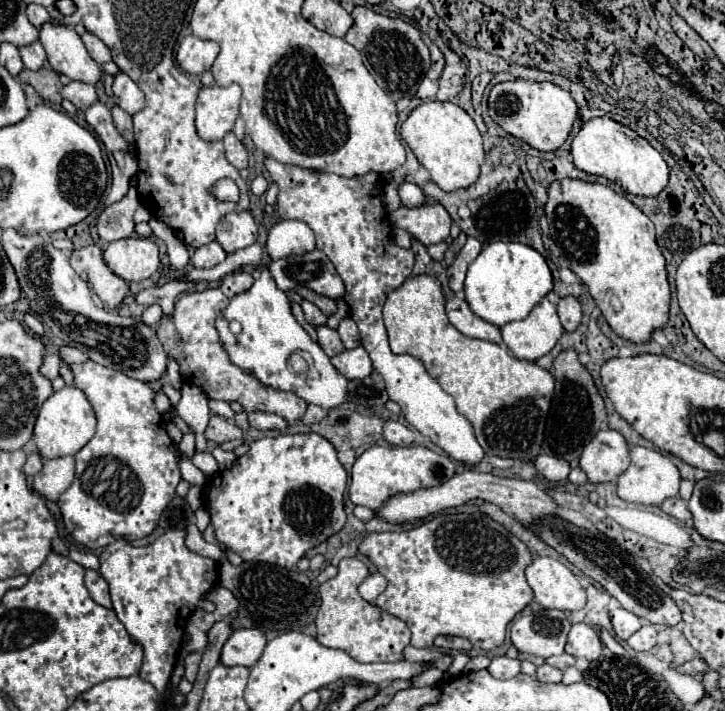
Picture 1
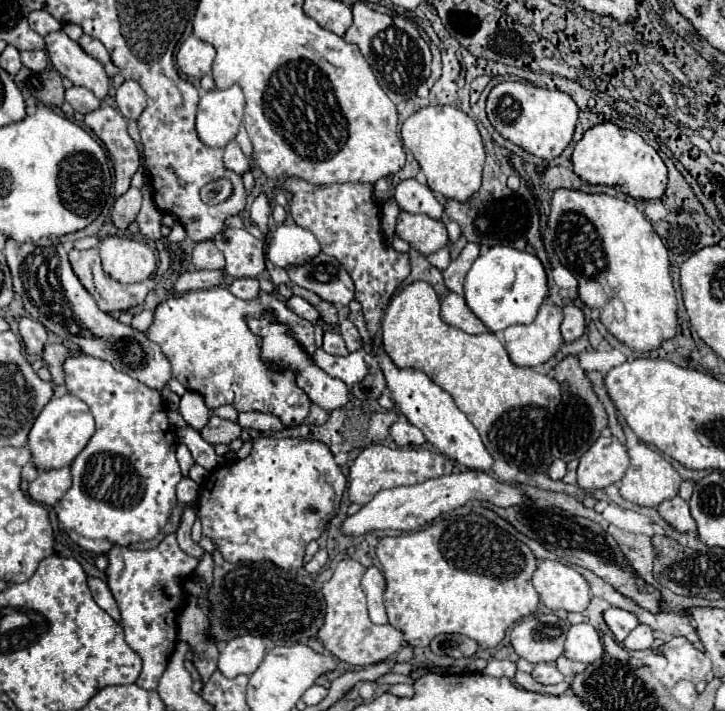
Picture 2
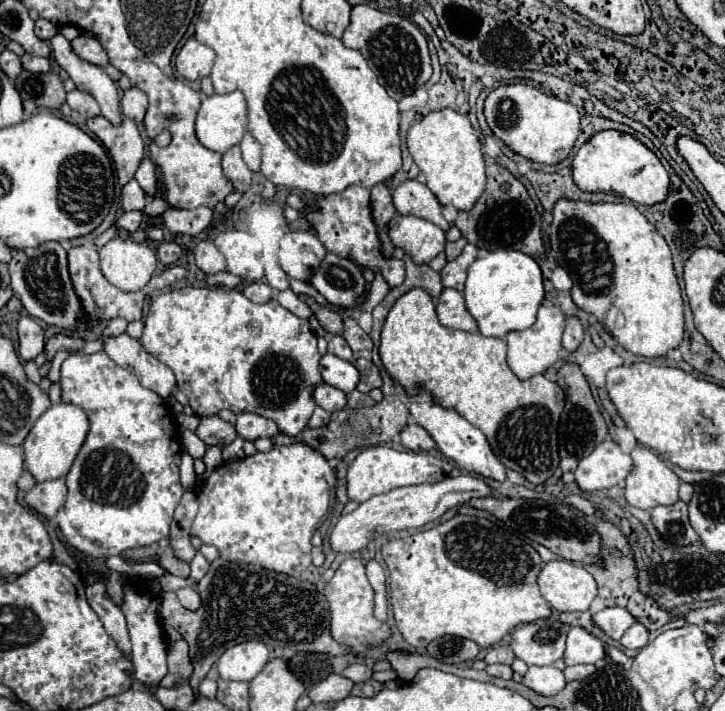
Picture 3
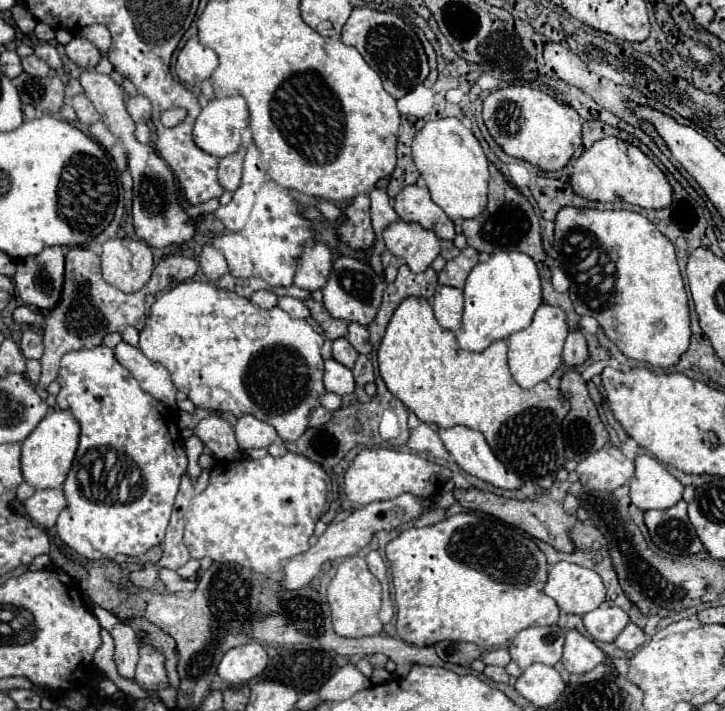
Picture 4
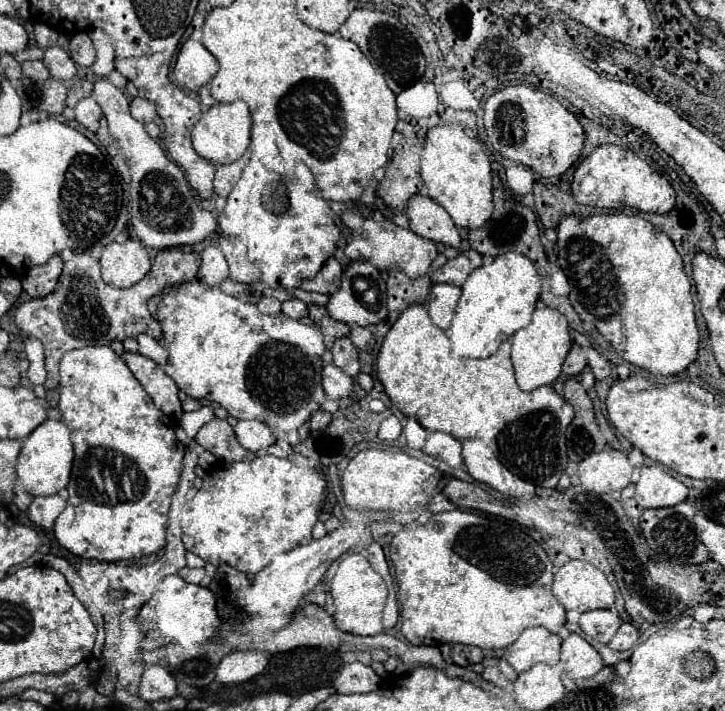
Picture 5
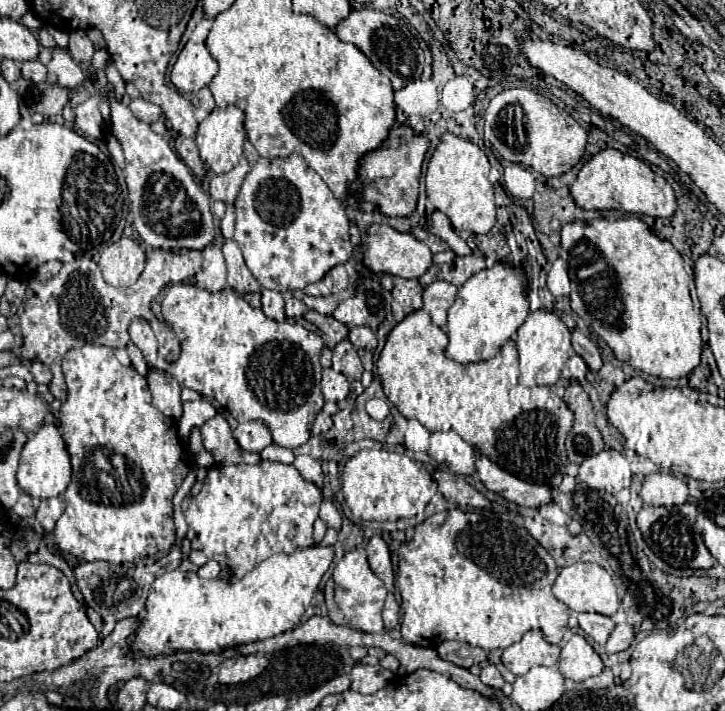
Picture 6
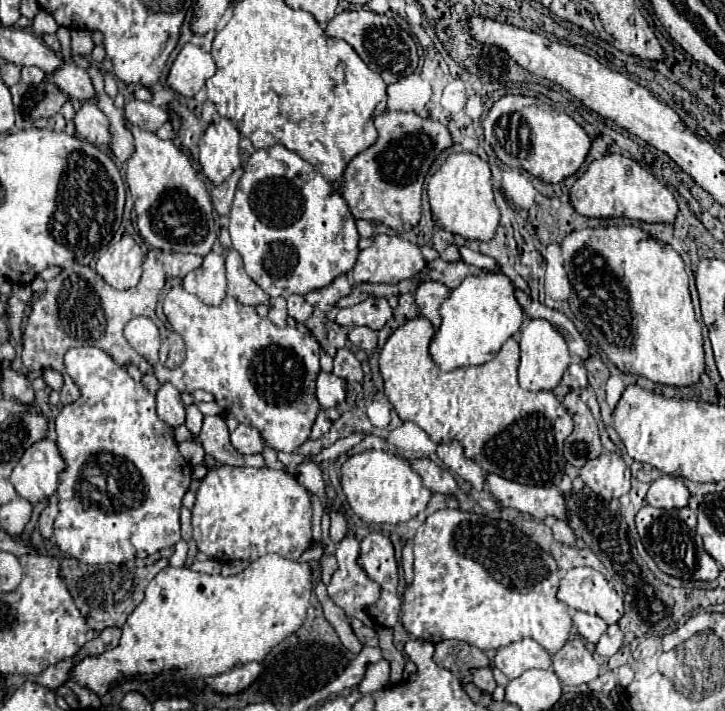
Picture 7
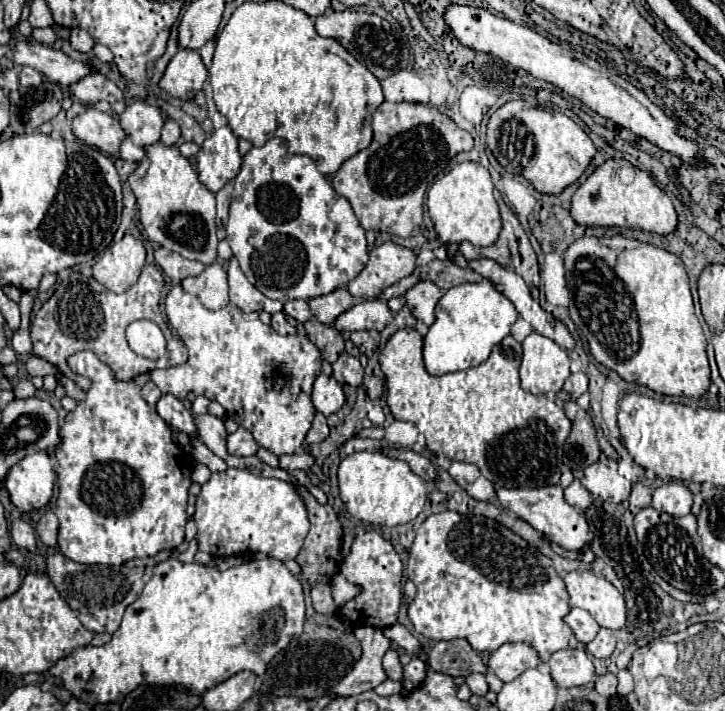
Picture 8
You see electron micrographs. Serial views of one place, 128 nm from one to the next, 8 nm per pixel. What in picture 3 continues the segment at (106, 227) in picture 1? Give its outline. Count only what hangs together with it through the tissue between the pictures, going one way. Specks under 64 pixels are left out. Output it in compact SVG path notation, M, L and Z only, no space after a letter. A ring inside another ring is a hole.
M130 180L122 188L122 208L124 208L124 212L128 212L128 210L144 210L144 204L146 204L144 190L136 184L136 180Z

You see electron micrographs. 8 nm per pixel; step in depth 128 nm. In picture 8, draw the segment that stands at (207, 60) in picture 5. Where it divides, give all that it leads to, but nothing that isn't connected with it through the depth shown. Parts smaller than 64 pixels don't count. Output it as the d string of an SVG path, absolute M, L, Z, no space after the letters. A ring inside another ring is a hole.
M180 48L176 56L170 60L170 64L166 66L160 86L168 94L180 100L190 100L196 92L202 90L206 78L208 78L208 70L198 50Z

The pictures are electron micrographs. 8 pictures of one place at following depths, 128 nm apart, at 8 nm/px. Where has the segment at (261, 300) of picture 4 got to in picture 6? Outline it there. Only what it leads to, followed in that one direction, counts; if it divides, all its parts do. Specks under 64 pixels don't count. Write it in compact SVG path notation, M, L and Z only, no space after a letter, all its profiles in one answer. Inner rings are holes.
M262 290L262 312L276 320L282 322L284 320L284 298L280 292L274 290Z

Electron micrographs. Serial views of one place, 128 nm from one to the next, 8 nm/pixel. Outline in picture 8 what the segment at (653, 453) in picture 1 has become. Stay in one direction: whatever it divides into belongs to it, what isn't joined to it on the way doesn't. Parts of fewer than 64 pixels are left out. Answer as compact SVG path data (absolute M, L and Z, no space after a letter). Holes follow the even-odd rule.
M668 480L652 492L652 508L672 516L686 516L692 508L692 492L684 482Z

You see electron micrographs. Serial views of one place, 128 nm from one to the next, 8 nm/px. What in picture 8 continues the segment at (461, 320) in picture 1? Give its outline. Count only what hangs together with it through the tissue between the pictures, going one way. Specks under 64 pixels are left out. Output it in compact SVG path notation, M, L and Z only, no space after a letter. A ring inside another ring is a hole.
M420 280L414 288L406 292L406 304L412 310L416 318L420 318L426 326L432 326L436 322L436 304L442 298L442 290L430 282L430 280Z

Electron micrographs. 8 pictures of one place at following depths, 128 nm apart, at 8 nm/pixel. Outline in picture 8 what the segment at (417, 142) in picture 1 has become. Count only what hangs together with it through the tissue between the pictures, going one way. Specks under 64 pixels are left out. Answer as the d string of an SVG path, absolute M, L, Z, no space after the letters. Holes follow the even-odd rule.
M478 162L456 164L448 174L438 178L426 194L426 204L434 230L446 244L460 244L468 240L476 248L490 246L496 242L498 232L502 228L490 172L482 168Z

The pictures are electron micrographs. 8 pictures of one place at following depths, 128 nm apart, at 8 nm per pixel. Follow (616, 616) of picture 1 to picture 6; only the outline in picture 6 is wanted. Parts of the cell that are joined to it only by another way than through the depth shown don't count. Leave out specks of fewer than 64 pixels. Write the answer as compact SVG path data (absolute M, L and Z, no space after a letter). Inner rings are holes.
M586 612L586 614L578 614L578 626L584 630L586 636L590 636L594 642L604 644L610 636L610 632L614 630L616 622L612 616L602 616L602 614L594 614L594 612Z

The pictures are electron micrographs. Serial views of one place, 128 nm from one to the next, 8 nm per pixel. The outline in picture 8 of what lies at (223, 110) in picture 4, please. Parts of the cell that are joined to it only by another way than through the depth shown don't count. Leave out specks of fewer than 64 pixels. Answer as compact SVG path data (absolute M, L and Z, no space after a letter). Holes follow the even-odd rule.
M228 126L214 130L198 150L198 178L210 190L218 192L240 172L242 158L238 154L238 138Z

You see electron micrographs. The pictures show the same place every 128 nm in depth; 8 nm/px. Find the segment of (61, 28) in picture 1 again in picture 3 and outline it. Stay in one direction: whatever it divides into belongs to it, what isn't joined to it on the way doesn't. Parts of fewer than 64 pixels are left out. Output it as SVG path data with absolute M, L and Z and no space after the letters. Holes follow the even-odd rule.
M56 34L50 40L50 46L52 46L54 60L74 80L76 88L92 94L102 108L102 116L112 120L112 124L120 124L122 116L120 116L118 90L116 90L116 84L110 80L110 76L104 72L104 68L84 62L72 50L70 42L62 34Z

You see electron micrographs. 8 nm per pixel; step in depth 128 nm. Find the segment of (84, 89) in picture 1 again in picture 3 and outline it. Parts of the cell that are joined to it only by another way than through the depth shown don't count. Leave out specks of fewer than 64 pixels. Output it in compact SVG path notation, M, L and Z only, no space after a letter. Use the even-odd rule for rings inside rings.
M72 90L72 92L68 92L66 102L68 102L68 106L70 106L72 110L78 110L84 118L92 118L92 116L98 116L98 114L100 114L98 102L96 102L88 92Z

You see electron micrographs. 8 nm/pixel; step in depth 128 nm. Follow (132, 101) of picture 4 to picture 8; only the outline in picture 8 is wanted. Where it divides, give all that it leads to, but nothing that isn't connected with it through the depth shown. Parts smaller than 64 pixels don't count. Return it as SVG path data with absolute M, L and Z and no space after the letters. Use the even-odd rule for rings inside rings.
M132 102L120 114L120 126L132 138L136 146L148 146L160 140L160 128L164 124L162 112L146 102Z

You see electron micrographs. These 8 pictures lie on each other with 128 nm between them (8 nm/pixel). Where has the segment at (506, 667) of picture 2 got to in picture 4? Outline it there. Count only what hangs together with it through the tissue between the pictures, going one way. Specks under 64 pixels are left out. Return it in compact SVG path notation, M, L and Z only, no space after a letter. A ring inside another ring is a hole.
M486 666L486 668L484 668L484 674L486 674L488 678L492 678L494 682L508 682L506 668L502 668L502 666Z

